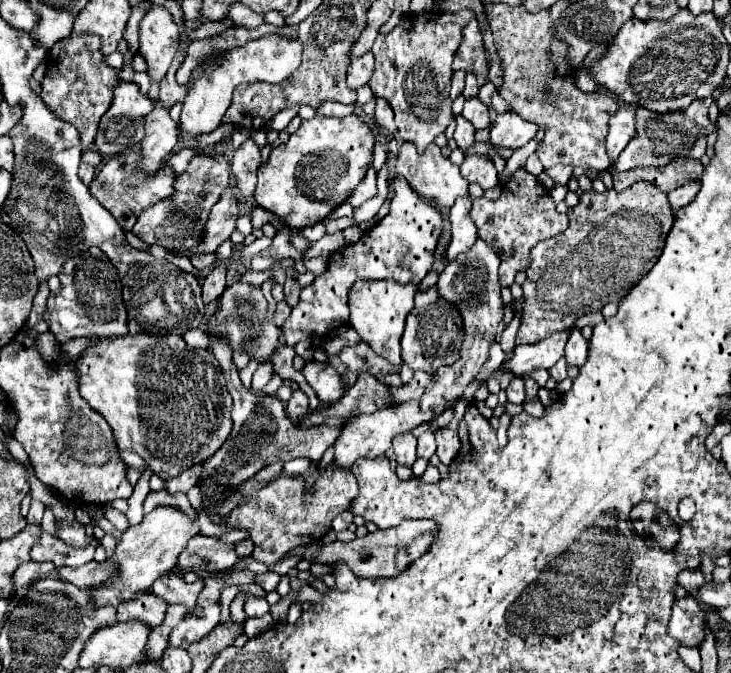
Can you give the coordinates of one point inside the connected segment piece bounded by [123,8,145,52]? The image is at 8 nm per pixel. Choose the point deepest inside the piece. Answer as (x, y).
(131, 34)

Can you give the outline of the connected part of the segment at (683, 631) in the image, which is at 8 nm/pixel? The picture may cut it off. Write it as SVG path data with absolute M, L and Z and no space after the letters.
M679 598L673 604L669 634L681 644L699 648L705 638L705 610L695 598Z

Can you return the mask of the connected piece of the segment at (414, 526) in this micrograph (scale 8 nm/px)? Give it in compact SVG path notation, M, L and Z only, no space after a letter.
M405 520L395 528L377 530L367 534L365 538L355 538L353 542L335 540L331 544L321 544L319 550L313 554L311 562L319 562L319 564L343 562L361 578L395 578L407 566L411 566L417 560L417 556L429 550L437 532L439 532L439 524L433 520Z

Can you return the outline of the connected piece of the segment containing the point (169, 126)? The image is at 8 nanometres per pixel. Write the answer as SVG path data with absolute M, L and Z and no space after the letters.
M151 82L148 92L155 102L153 112L145 118L145 138L141 150L141 168L145 172L155 172L161 162L177 144L177 124L169 116L169 108L159 100L159 85Z

